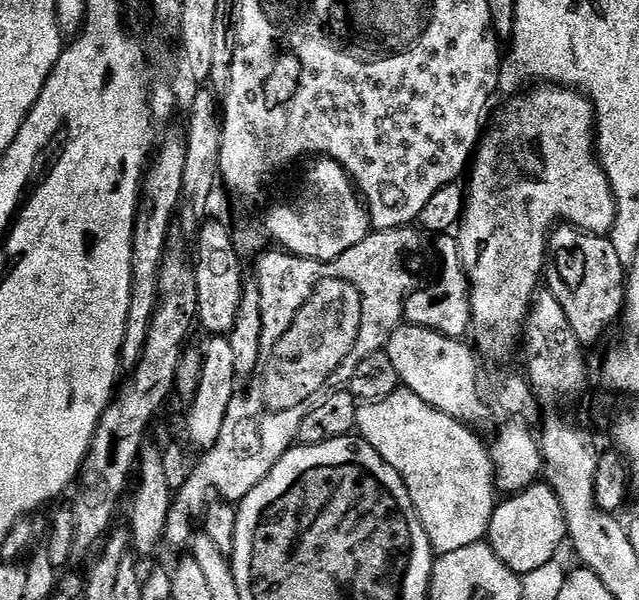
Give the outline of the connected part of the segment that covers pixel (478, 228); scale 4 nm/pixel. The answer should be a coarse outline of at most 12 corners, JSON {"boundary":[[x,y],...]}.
{"boundary":[[565,86],[482,135],[457,226],[473,346],[517,354],[562,220],[610,235],[595,109]]}

